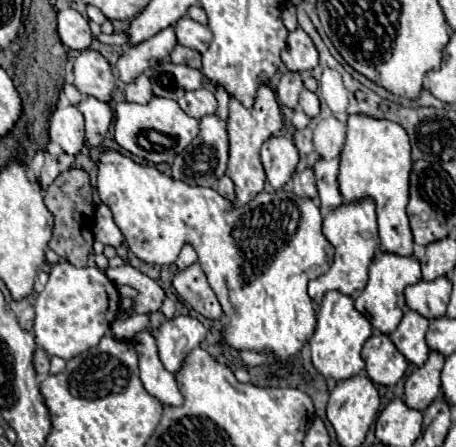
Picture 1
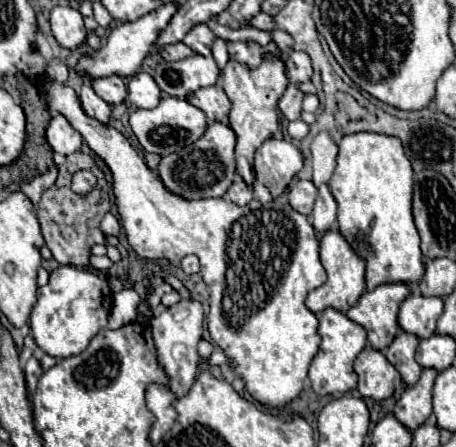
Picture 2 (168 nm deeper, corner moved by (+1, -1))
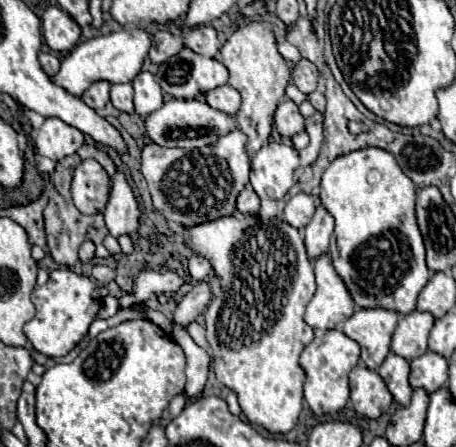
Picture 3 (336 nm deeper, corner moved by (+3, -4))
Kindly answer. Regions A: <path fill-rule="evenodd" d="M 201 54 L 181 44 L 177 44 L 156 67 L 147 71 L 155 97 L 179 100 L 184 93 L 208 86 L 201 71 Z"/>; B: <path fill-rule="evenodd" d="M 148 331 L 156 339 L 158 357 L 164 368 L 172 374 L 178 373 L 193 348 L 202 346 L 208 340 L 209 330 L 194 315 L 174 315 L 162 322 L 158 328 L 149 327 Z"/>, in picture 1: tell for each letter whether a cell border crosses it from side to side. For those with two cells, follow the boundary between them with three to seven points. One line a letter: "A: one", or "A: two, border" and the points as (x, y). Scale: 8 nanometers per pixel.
A: two, border (169, 57), (174, 63), (184, 63), (200, 69)
B: one

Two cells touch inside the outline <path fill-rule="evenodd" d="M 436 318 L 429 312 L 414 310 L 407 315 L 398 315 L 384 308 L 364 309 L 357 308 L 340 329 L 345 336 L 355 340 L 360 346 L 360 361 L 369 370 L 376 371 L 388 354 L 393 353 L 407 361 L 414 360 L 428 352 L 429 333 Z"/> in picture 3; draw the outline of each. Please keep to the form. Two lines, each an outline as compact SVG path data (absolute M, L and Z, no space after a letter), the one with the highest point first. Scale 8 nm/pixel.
M357 308L340 329L360 346L360 361L376 371L390 354L398 313L384 308Z
M414 310L407 315L398 315L394 329L390 353L401 356L407 361L414 360L428 352L429 333L436 318L429 312Z

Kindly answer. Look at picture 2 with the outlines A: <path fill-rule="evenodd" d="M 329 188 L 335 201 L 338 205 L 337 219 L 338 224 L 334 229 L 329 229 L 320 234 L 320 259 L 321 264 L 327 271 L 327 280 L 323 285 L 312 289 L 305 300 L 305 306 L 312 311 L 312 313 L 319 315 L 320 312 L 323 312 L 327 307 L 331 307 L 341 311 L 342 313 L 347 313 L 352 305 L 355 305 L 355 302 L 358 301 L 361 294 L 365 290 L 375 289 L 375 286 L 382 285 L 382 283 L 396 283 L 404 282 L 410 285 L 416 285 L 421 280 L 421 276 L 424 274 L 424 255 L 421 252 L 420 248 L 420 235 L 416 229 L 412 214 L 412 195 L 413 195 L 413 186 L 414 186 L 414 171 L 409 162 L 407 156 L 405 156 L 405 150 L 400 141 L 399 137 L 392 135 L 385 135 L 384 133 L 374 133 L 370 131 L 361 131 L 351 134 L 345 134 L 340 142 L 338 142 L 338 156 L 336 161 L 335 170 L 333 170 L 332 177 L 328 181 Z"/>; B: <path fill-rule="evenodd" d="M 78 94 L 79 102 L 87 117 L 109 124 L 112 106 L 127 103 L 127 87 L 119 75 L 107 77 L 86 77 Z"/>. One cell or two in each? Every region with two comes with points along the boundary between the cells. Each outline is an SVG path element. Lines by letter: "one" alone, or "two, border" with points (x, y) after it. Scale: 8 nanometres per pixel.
A: two, border (336, 227), (363, 257), (365, 262), (364, 279), (366, 289)
B: two, border (90, 78), (91, 88), (111, 106)

